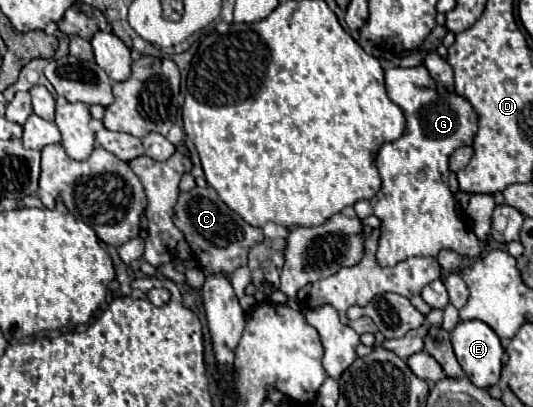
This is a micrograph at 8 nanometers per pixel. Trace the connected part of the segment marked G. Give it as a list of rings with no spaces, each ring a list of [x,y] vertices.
[[[424,66],[388,68],[386,70],[386,92],[388,92],[388,98],[396,106],[400,106],[400,110],[404,112],[406,130],[398,140],[382,144],[378,150],[378,156],[376,156],[376,168],[378,168],[382,186],[380,186],[380,192],[370,200],[370,204],[372,204],[374,216],[378,216],[382,220],[382,226],[380,226],[382,236],[380,236],[378,254],[376,254],[380,266],[394,266],[412,256],[436,256],[442,248],[456,250],[468,258],[478,256],[482,250],[486,250],[486,244],[474,236],[468,220],[462,218],[454,210],[456,200],[448,188],[450,154],[460,146],[472,144],[474,134],[478,130],[478,116],[474,114],[472,106],[462,96],[458,96],[456,92],[446,92],[446,90],[438,88]]]

